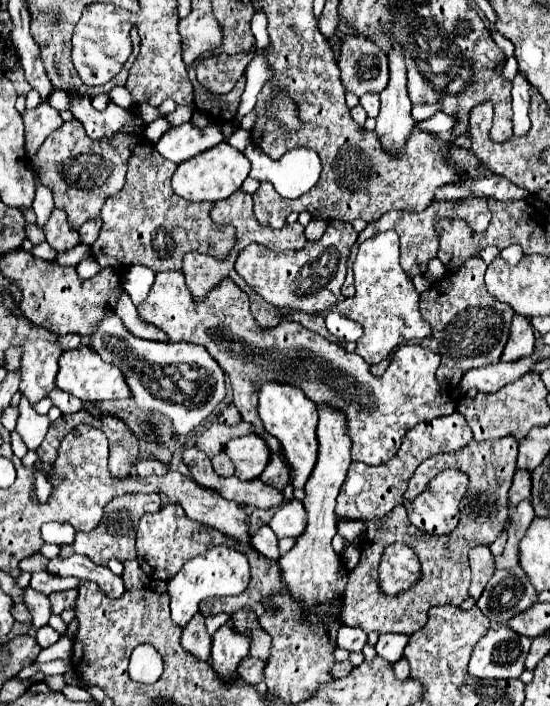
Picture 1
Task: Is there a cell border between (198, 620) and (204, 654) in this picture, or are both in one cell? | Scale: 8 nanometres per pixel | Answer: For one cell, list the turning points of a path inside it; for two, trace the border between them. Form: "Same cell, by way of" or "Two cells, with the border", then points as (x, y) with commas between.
Same cell, by way of (203, 637)

